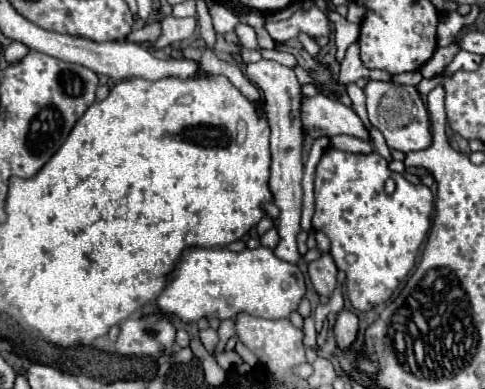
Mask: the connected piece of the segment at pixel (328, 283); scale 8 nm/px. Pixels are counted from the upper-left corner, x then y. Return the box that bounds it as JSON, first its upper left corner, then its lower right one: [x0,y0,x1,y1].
[309,253,337,295]

